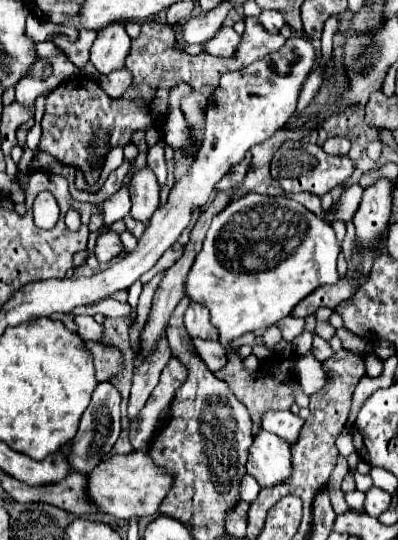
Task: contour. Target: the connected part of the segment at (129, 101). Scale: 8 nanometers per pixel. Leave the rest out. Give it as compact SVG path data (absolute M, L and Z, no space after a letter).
M246 17L246 31L236 47L236 53L232 57L216 57L210 53L198 53L188 55L186 51L174 49L176 37L170 27L158 21L146 21L142 25L140 37L132 41L130 57L126 57L126 69L134 75L130 87L122 97L108 97L102 89L94 89L94 85L86 85L84 77L72 77L64 81L50 97L46 105L46 113L42 119L42 139L40 139L40 151L50 153L64 165L72 165L84 173L86 185L94 189L98 185L100 177L100 165L102 165L102 153L94 149L94 155L90 159L90 143L94 137L104 131L108 135L108 149L114 147L126 147L132 141L132 135L140 129L150 129L160 121L168 111L168 95L176 87L176 83L182 79L188 83L196 93L202 93L204 97L212 97L214 89L218 87L218 81L224 73L242 69L244 65L250 65L262 57L266 57L272 51L278 51L284 45L282 35L270 35L266 29L254 19Z

